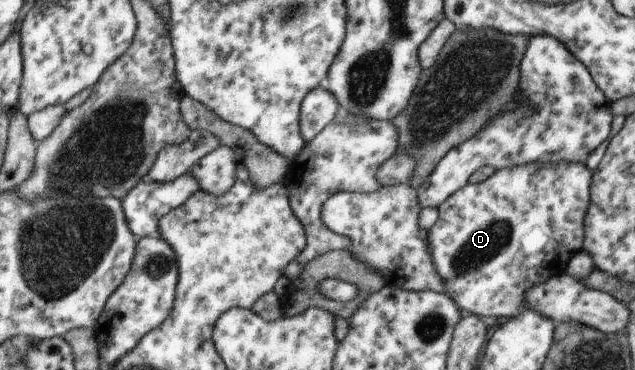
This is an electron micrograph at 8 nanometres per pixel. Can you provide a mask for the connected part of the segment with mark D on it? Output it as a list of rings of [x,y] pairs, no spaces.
[[[566,160],[556,161],[551,164],[544,164],[544,162],[530,162],[529,164],[522,164],[521,166],[507,166],[501,170],[495,170],[494,175],[490,176],[480,184],[468,184],[458,192],[454,192],[450,198],[446,198],[444,202],[438,206],[438,220],[436,224],[427,231],[428,236],[428,252],[432,256],[432,264],[438,272],[438,278],[442,278],[444,282],[444,293],[449,295],[456,306],[460,308],[463,315],[487,316],[490,318],[512,318],[522,313],[524,306],[524,292],[528,288],[532,288],[534,284],[542,284],[548,278],[556,276],[556,274],[567,273],[568,262],[573,256],[583,250],[585,240],[584,220],[590,208],[590,184],[592,184],[593,173],[587,170],[585,164],[578,164],[578,162],[567,162]]]

